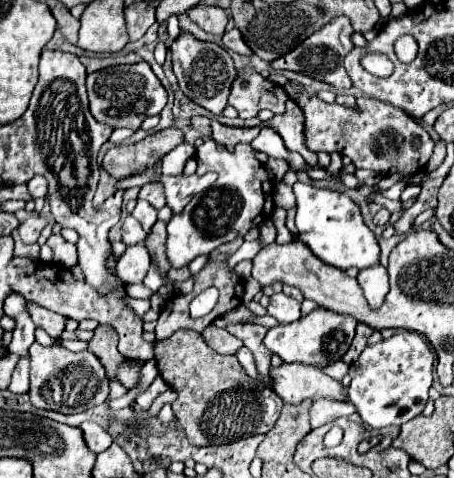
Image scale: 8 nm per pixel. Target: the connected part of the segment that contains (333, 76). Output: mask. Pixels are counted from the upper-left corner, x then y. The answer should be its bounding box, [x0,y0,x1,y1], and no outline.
[271,17,353,89]

